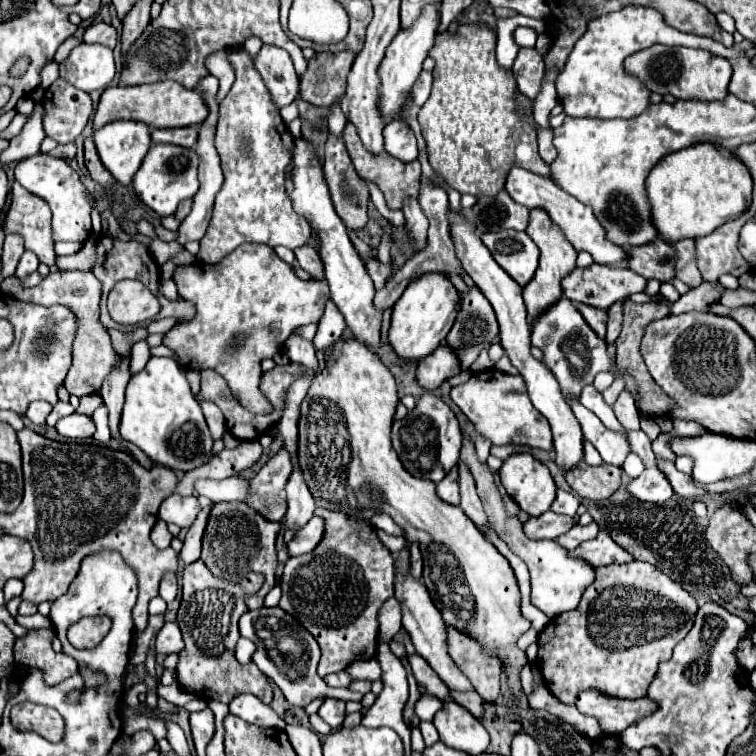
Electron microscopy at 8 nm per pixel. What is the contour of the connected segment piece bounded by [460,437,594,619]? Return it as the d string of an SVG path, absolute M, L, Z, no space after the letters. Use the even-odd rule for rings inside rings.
M464 437L464 445L460 451L460 459L466 461L466 465L470 465L470 471L474 473L476 479L476 489L478 495L484 501L484 509L490 515L490 521L494 523L500 539L504 539L508 543L508 547L512 549L512 553L516 553L530 571L530 581L532 581L532 595L530 601L534 607L538 607L542 613L546 613L548 619L558 617L560 613L566 613L570 609L574 609L584 593L584 589L594 581L594 569L590 565L586 565L586 561L578 561L568 557L568 551L564 551L556 541L532 541L522 533L522 525L516 517L508 519L504 513L504 505L502 505L502 497L494 485L494 479L488 471L488 465L478 463L476 459L476 451L474 451L474 443Z

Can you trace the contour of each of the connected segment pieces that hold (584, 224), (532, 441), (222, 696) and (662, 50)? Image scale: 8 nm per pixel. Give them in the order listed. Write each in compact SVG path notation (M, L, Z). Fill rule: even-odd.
M512 167L508 173L508 179L506 179L506 191L516 203L520 203L528 209L544 209L548 213L550 221L554 225L558 225L562 235L570 241L570 245L576 251L588 251L592 255L594 263L600 263L600 265L624 263L626 251L618 249L618 245L610 245L610 241L606 241L604 229L602 229L602 225L598 225L598 219L594 217L592 209L582 205L576 197L562 193L562 189L558 189L558 185L554 185L554 181L550 181L550 177L542 177L532 171Z
M498 369L474 373L464 385L454 387L450 397L462 409L462 413L472 421L476 433L490 439L492 445L512 443L512 445L530 445L546 451L553 450L549 422L530 403L525 382L520 374L509 375Z
M202 561L184 567L182 577L182 603L178 609L178 625L186 647L180 651L180 661L176 665L178 683L192 689L200 699L216 699L230 703L240 693L252 693L262 703L270 705L272 687L262 671L254 663L240 665L234 657L234 645L240 637L238 619L246 611L244 593L256 593L262 585L260 573L248 573L238 585L228 585L218 581Z
M652 45L650 49L642 49L626 59L626 71L634 73L644 85L660 95L674 95L676 99L722 99L728 95L728 83L732 75L732 65L728 59L708 53L706 49L690 49L690 47L668 47L668 45Z

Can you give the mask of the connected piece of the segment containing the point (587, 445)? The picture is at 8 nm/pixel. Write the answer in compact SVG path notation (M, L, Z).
M584 441L584 461L588 465L602 465L604 463L602 457L600 457L600 453L594 449L594 445L590 441Z

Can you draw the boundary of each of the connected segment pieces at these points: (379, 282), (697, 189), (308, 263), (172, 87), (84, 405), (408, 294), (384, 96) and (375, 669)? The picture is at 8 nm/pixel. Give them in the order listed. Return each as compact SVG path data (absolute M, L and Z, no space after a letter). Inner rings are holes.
M374 257L372 261L368 261L368 265L366 265L366 269L368 269L368 273L370 273L370 277L372 277L372 281L374 281L374 285L376 285L376 289L382 289L384 285L386 285L386 281L388 281L388 277L392 275L392 265L380 265L378 263L378 259Z
M696 143L682 151L666 155L648 175L646 191L654 207L654 225L658 225L660 237L666 241L678 241L684 237L702 237L712 233L716 227L724 225L730 219L740 217L752 201L752 177L748 167L738 161L730 151L718 149L714 143Z
M298 247L298 249L294 249L294 255L296 255L298 265L300 265L304 271L308 271L314 279L322 279L322 277L324 277L322 259L320 259L320 255L316 253L316 249Z
M160 81L160 83L146 83L136 87L108 87L98 103L96 115L92 119L94 131L104 127L106 123L120 121L120 119L134 119L146 123L150 129L164 129L164 127L188 127L198 125L208 117L206 97L194 89L186 89L176 81Z
M98 393L96 395L86 395L86 397L82 397L80 399L80 407L78 407L78 413L84 413L84 415L92 415L98 407L100 407L100 403L102 403L102 399L98 397Z
M424 273L410 281L402 297L394 303L392 325L388 339L396 353L404 359L422 359L430 355L438 345L446 341L446 335L454 327L460 309L460 295L444 273Z
M430 5L424 7L418 23L414 23L410 29L400 31L394 41L390 43L390 47L386 49L386 55L378 67L378 77L380 77L380 89L378 89L378 111L382 115L384 125L390 123L406 105L408 93L414 85L414 81L418 79L420 71L422 71L422 61L428 57L430 47L434 45L434 37L436 37L436 29L438 29L438 5Z
M372 657L368 661L354 661L350 667L346 667L346 671L354 679L370 679L370 681L382 679L382 669L380 669L380 663L376 661L376 657Z

